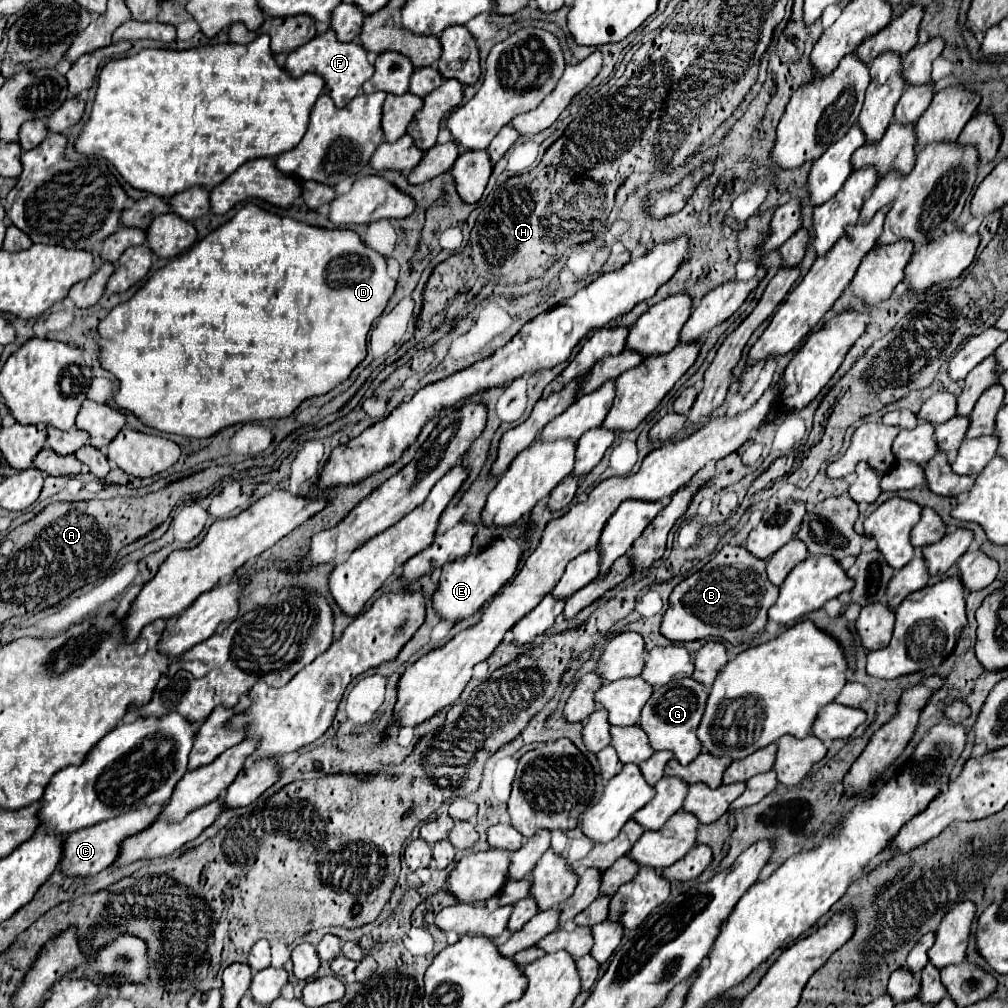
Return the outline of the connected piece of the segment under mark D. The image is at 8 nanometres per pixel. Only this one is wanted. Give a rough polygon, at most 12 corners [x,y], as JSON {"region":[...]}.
{"region":[[254,203],[98,325],[190,439],[348,379],[396,281]]}

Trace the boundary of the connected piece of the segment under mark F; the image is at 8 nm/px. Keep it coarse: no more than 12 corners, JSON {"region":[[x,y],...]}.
{"region":[[334,31],[292,51],[284,69],[316,73],[338,109],[374,73],[360,43]]}

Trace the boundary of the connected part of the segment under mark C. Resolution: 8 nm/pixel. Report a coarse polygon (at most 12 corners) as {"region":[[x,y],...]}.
{"region":[[164,805],[70,833],[60,871],[90,877],[118,859]]}

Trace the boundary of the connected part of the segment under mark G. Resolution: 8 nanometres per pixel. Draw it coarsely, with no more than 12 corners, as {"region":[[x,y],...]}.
{"region":[[692,677],[656,687],[640,721],[654,751],[682,765],[702,749],[706,687]]}

